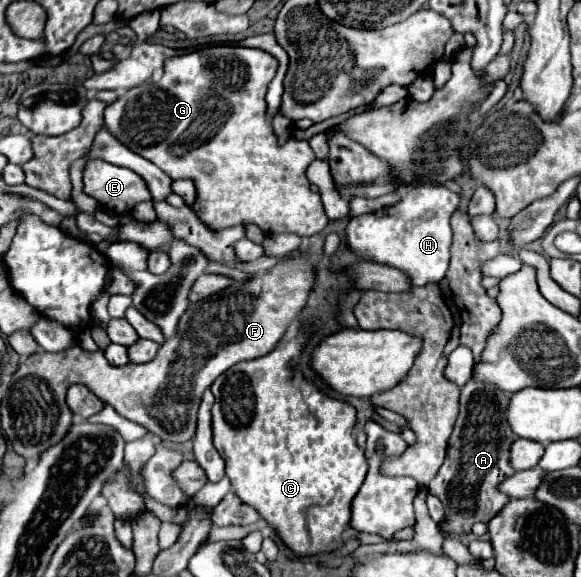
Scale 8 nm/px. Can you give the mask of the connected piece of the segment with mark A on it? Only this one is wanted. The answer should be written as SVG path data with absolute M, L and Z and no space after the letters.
M474 379L462 387L460 411L448 441L446 459L440 467L440 473L436 473L436 479L432 479L428 485L428 491L446 505L448 521L440 525L446 535L470 533L474 523L488 523L510 501L508 495L498 489L498 485L508 479L508 475L516 473L508 463L508 445L518 439L506 421L508 399L510 393L496 391L494 387L476 383Z

